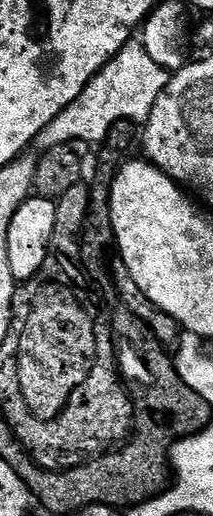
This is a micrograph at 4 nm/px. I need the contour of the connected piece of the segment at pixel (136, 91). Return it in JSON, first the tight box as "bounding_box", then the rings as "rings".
{"bounding_box":[33,39,168,151],"rings":[[[135,39],[128,41],[127,46],[83,88],[81,95],[77,95],[77,99],[73,99],[73,103],[69,107],[65,107],[65,111],[61,111],[61,115],[54,117],[41,130],[33,142],[34,148],[37,147],[36,150],[42,151],[52,149],[58,145],[71,145],[76,143],[75,141],[101,143],[107,138],[107,132],[111,130],[113,123],[118,121],[146,122],[148,115],[151,113],[151,108],[157,103],[157,99],[161,95],[161,91],[165,91],[168,80],[168,70],[163,69],[157,63],[153,63],[153,59],[149,59],[149,51],[145,51],[142,43]]]}

